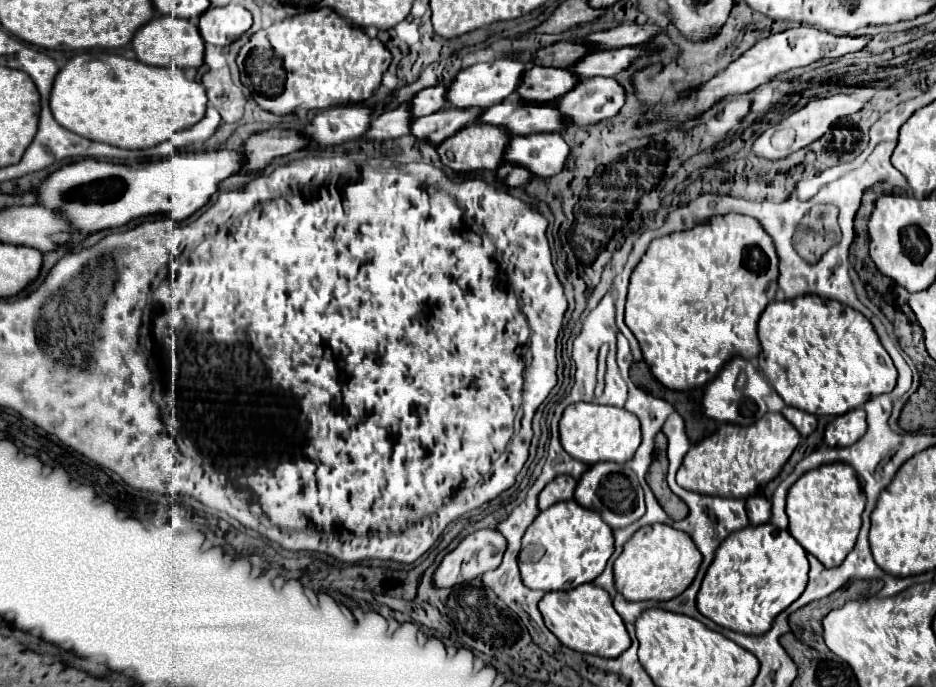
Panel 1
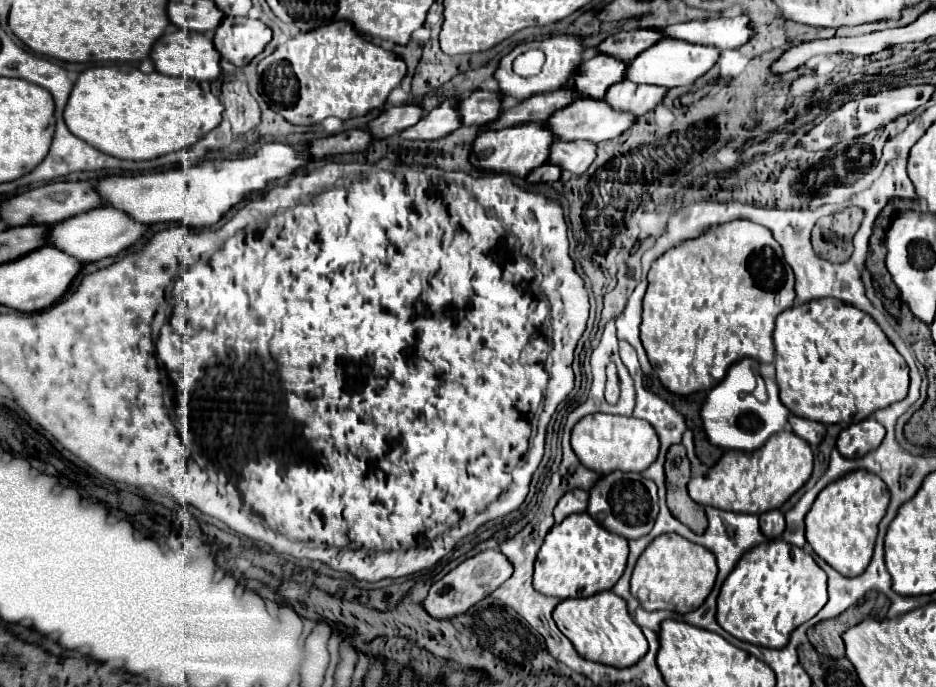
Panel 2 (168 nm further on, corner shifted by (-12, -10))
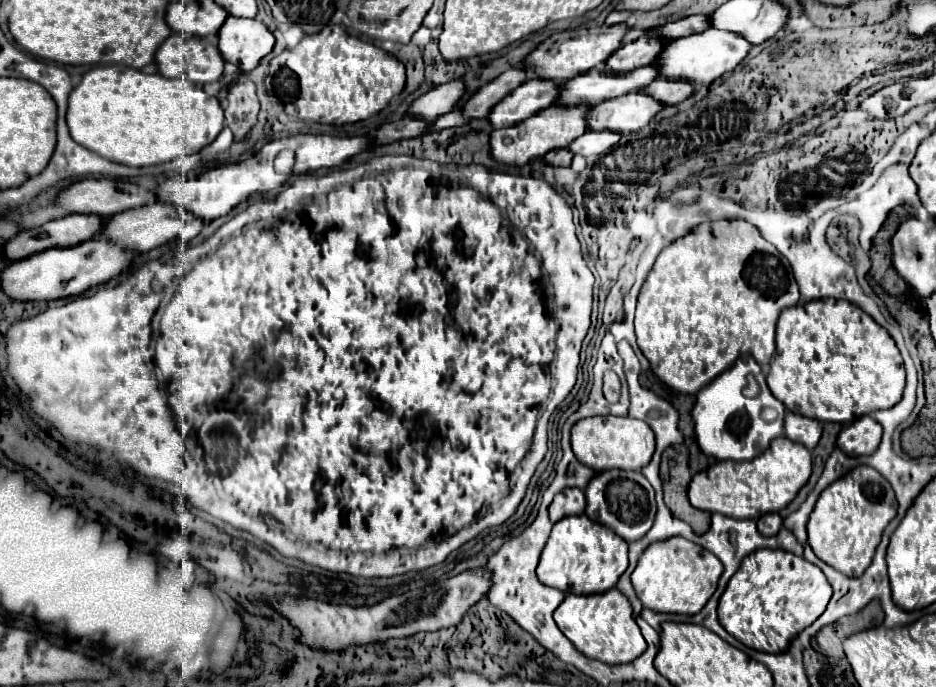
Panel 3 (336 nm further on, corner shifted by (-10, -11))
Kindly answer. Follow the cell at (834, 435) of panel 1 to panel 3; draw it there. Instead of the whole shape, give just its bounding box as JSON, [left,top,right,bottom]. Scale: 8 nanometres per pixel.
[838,417,882,457]

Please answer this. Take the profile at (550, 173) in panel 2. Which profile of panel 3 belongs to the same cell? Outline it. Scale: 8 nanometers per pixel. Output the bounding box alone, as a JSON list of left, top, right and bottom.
[542,149,572,167]

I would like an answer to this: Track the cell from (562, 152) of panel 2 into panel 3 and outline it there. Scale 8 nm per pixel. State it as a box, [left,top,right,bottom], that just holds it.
[568,131,620,159]

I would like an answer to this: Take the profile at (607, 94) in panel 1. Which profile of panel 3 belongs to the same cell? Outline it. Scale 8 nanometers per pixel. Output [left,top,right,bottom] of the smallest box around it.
[642,79,694,105]

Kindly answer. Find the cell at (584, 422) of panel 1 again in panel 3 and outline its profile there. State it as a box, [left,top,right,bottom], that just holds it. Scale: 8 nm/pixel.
[572,417,654,471]

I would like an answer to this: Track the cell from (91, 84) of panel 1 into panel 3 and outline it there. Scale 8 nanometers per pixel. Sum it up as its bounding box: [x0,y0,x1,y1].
[66,65,224,167]

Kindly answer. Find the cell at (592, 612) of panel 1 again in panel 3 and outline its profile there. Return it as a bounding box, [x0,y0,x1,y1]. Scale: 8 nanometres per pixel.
[554,589,646,665]

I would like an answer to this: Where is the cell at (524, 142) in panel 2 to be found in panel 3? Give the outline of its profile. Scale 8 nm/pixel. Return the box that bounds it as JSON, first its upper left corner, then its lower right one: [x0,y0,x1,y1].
[490,107,588,167]

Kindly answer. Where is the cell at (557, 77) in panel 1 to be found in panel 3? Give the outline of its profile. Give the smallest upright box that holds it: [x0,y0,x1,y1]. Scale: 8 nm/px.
[604,35,664,75]

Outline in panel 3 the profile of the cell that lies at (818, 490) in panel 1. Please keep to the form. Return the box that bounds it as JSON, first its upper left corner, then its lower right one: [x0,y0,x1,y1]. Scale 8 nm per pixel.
[806,465,896,577]

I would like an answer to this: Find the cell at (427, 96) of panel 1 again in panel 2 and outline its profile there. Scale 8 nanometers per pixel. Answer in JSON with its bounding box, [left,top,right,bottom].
[458,90,502,126]

